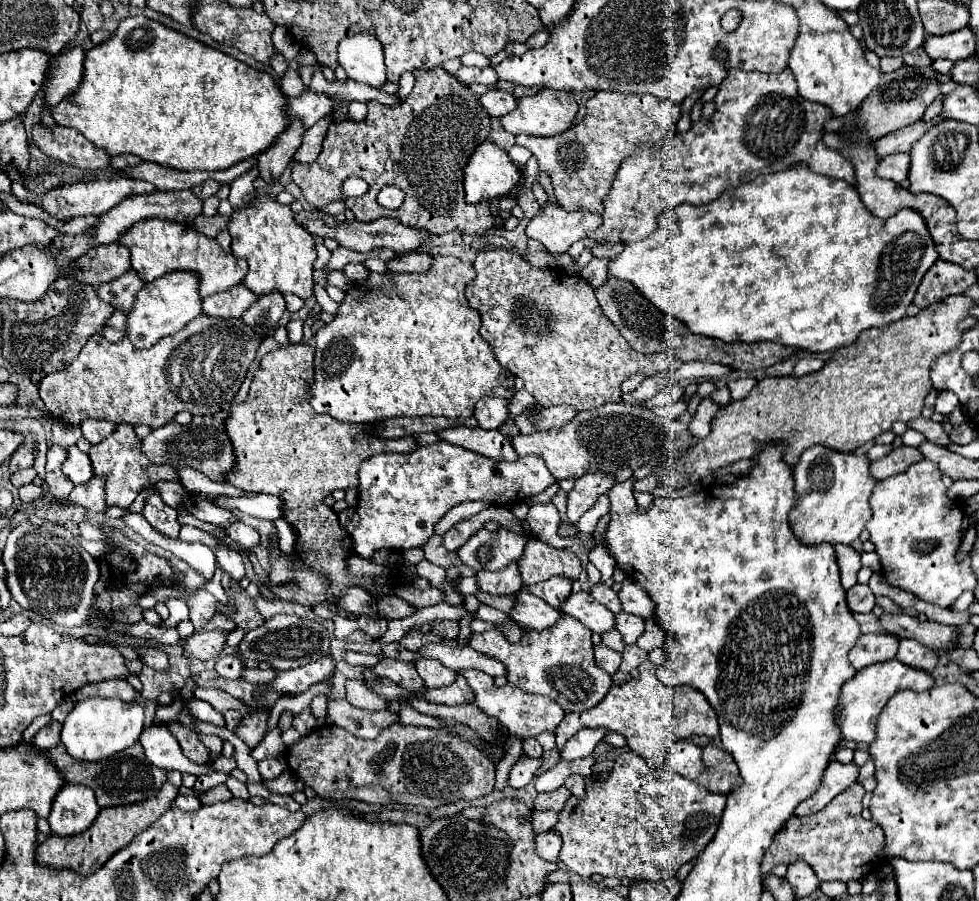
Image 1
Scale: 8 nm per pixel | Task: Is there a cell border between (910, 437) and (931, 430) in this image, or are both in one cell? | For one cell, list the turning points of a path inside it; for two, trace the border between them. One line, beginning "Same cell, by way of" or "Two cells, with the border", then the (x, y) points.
Two cells, with the border (907, 429), (917, 430), (918, 432), (920, 432), (920, 434), (923, 434), (926, 437), (926, 440)

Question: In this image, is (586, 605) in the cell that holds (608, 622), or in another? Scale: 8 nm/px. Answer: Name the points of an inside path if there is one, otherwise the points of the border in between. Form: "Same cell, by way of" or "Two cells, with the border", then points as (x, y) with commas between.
Same cell, by way of (596, 613)

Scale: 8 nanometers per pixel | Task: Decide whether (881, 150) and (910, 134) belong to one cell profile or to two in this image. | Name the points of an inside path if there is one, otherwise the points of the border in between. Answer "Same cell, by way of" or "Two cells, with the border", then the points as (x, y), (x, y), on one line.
Same cell, by way of (895, 144)

